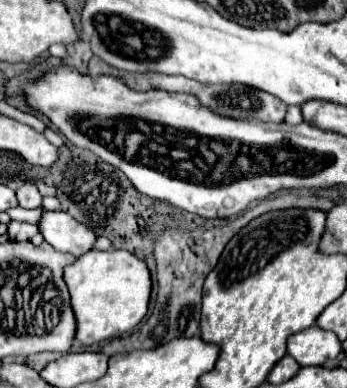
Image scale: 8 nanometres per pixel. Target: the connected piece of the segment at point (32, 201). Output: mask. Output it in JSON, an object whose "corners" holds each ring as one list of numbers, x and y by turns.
{"corners":[[24,183,16,191,16,197,18,197,18,205,24,207,24,209,42,207,42,195,40,195,40,191,38,191,38,187,34,183]]}

